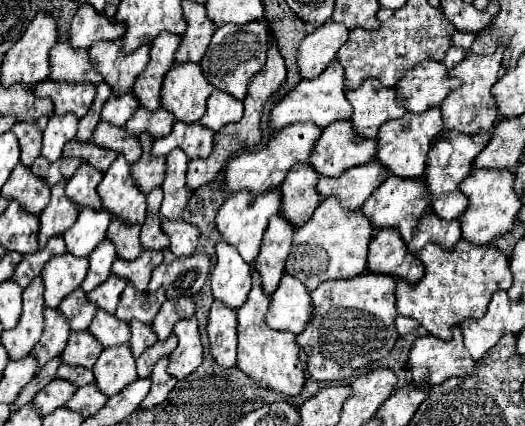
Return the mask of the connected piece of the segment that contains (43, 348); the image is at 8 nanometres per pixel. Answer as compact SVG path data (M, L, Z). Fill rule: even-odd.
M45 307L45 329L37 345L33 347L33 355L37 355L39 365L47 363L55 355L59 355L65 349L65 343L69 341L69 319L59 309Z

